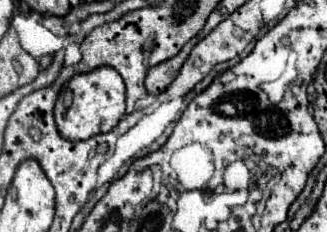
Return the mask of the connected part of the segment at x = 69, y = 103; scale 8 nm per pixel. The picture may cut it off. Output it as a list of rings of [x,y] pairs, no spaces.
[[[99,66],[85,74],[75,74],[59,92],[55,104],[55,124],[67,140],[87,140],[95,134],[109,132],[125,114],[125,84],[121,74],[111,66]]]

